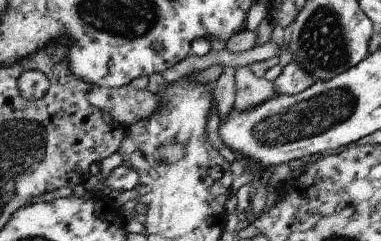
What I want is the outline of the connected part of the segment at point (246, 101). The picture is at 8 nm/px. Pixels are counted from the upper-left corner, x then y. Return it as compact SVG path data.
M248 66L234 69L234 83L235 95L232 111L235 113L247 111L275 95L273 81L255 77Z

